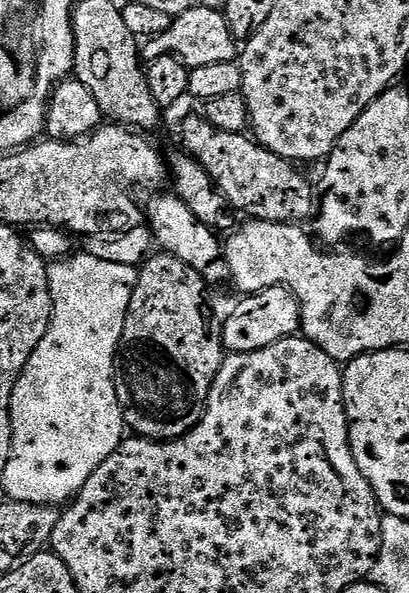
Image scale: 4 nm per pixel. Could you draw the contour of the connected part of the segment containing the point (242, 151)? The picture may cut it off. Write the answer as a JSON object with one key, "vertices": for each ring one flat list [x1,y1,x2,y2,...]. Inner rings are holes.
{"vertices":[[197,114,185,124,183,148,211,174,218,190,229,200,229,207,238,213,246,212,246,217,272,224,297,224,314,215,314,185,313,188,309,185,296,163,271,154,271,150,258,144,252,135,219,130,204,115]]}

